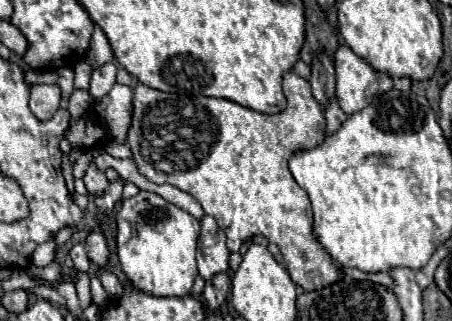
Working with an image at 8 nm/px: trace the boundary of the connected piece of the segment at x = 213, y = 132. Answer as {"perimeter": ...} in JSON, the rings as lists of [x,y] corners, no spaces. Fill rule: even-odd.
{"perimeter":[[[290,72],[283,77],[282,89],[287,96],[286,110],[268,116],[222,98],[198,96],[182,100],[174,94],[166,94],[138,84],[134,88],[132,100],[134,110],[128,130],[128,146],[134,154],[138,170],[148,180],[156,184],[172,184],[178,190],[188,192],[202,204],[206,214],[216,218],[218,226],[226,232],[230,252],[238,252],[240,244],[246,238],[262,234],[264,238],[268,238],[268,242],[274,242],[278,248],[282,248],[286,270],[292,282],[304,288],[304,292],[312,292],[342,280],[344,272],[320,246],[312,228],[312,206],[308,194],[292,178],[288,170],[288,160],[292,158],[292,154],[296,154],[296,150],[312,150],[312,146],[320,146],[320,142],[324,142],[326,138],[326,122],[324,112],[314,100],[310,84],[306,80]]]}

